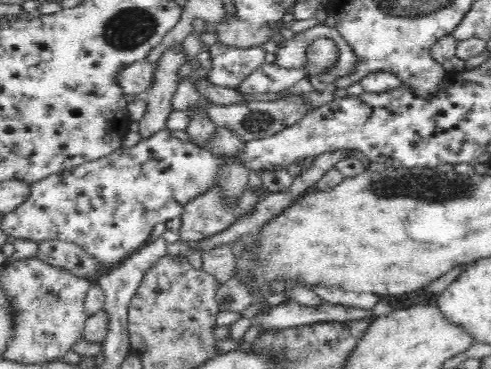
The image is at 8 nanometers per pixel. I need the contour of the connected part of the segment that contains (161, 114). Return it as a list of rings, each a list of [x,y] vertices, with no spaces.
[[[181,44],[166,48],[165,54],[156,63],[157,72],[151,86],[146,90],[147,110],[139,121],[141,139],[165,129],[168,116],[174,111],[171,98],[179,84],[179,70],[188,58],[181,50]]]

